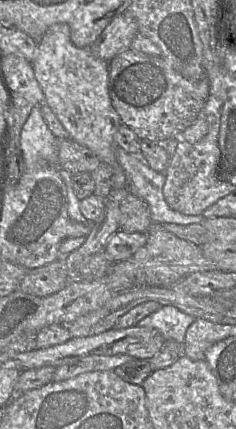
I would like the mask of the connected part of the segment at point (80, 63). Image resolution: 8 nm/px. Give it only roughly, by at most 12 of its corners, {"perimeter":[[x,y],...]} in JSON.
{"perimeter":[[67,24],[37,44],[34,76],[69,138],[114,168],[122,124],[108,61]]}

